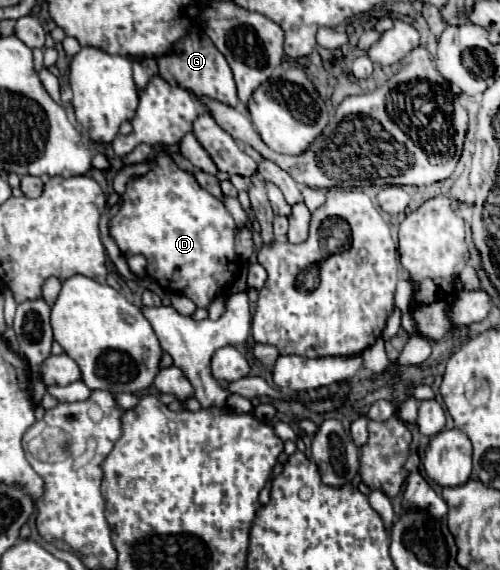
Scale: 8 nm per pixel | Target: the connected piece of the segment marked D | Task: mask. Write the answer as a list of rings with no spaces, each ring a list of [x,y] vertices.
[[[166,152],[156,154],[154,162],[156,166],[144,176],[130,182],[126,192],[122,194],[122,206],[118,214],[108,222],[110,236],[114,238],[114,242],[126,258],[132,254],[146,256],[148,276],[154,278],[162,290],[182,294],[200,308],[208,308],[216,294],[234,280],[234,274],[238,270],[238,256],[234,250],[234,220],[230,212],[224,208],[224,204],[210,192],[200,188],[196,178],[186,170],[180,170]]]

